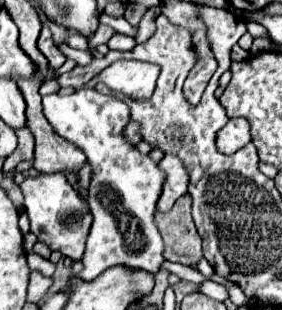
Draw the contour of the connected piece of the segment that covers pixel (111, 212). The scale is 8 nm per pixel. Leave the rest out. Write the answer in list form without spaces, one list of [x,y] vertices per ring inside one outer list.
[[[88,83],[70,95],[46,95],[42,97],[42,103],[44,117],[52,125],[54,133],[76,145],[92,167],[88,205],[94,221],[82,257],[84,269],[78,273],[78,279],[92,281],[114,265],[158,273],[164,263],[164,243],[154,223],[154,215],[166,173],[158,169],[156,161],[142,155],[126,141],[124,127],[130,121],[128,105],[112,95],[98,93],[94,83]]]

